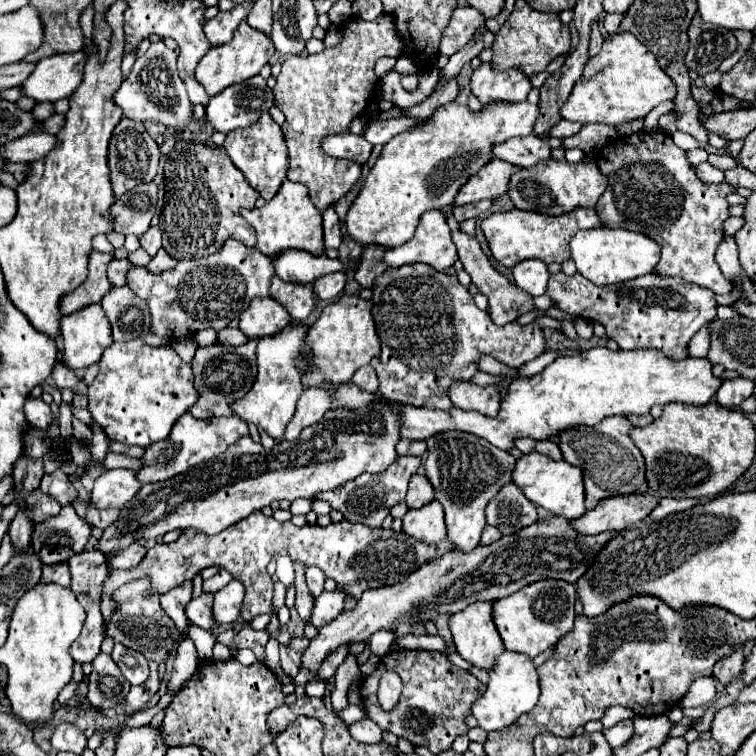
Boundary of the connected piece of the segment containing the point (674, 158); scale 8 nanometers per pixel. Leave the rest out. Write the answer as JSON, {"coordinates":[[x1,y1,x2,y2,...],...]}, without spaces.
{"coordinates":[[640,130,606,144,598,166,608,176,608,188,596,204,596,214,604,226,634,230,656,240,662,248,662,258,656,264,660,276,678,276,716,294,732,290,714,260,714,252,724,238,722,224,730,216,726,196,734,192,734,186,702,182,686,160,686,152,662,130]]}

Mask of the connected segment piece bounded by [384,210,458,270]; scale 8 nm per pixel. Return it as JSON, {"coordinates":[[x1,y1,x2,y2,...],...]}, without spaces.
{"coordinates":[[428,210,416,228,416,234,410,242,390,248,384,256,384,262,392,268,412,262,424,262,434,270,444,270,454,266,458,260,456,246,450,236,450,228,440,210]]}

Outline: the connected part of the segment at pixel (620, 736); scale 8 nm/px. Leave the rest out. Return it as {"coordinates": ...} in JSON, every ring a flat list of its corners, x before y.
{"coordinates":[[622,720,622,722,618,722,616,726,602,730,602,734,604,734,604,738,608,740,608,744,610,744,612,748,620,748,620,746,624,746,624,744,632,738,632,734,634,734,632,720]]}

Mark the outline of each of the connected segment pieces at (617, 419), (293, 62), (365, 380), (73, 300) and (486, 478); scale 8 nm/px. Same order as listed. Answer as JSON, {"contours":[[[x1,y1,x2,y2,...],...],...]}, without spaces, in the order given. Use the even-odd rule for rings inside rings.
{"contours":[[[610,416,608,420,596,424,594,428,578,426,564,430,560,438,560,450,564,460,572,466,582,468,584,486,586,486,586,508,592,510,600,500,616,496,616,494,632,494,632,492,648,492,646,476,644,476,644,458,630,440,630,430,634,424,626,416]],[[380,14,372,22,364,22,360,18,346,20,344,36,338,46,320,54,290,56,282,64,282,72,278,74,272,92,276,106,286,116,282,132,290,156,288,180,306,184,310,190,310,200,318,210,324,212,330,204,350,192,362,170,356,162,326,156,320,150,322,138,330,134,344,134,348,130,348,124,366,110,374,88,378,88,378,78,374,74,376,60,380,56,400,54,402,40,396,34,396,26,392,24,392,18]],[[362,366,360,370,356,370,350,384,358,386,366,392,378,392,378,380,376,380,376,372,374,372,372,366]],[[92,252,90,254,90,264,88,264,88,278,86,282,76,288,74,292,66,294,60,302,60,308,62,308,62,314,72,314,88,304,94,304,94,302,100,302,108,290,112,290,112,284,106,276,106,268,110,264,110,260,114,260,112,254,100,254,100,252]],[[448,430,430,436,426,444,428,456,424,468,428,480,436,490,436,500,444,506,448,540,454,542,454,550,470,552,480,544,480,534,486,526,484,508,496,496,496,492,504,488,504,484,512,482,512,468,516,464,516,458,492,446,484,438,458,430]]]}

